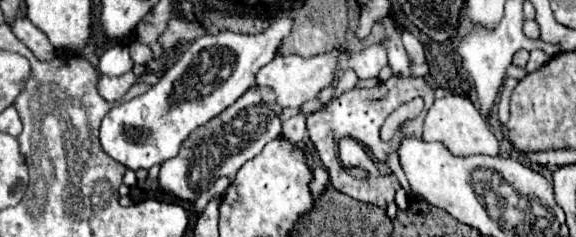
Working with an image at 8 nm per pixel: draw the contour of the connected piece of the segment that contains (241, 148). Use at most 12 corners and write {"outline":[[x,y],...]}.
{"outline":[[267,88],[199,126],[159,184],[195,202],[281,134]]}

